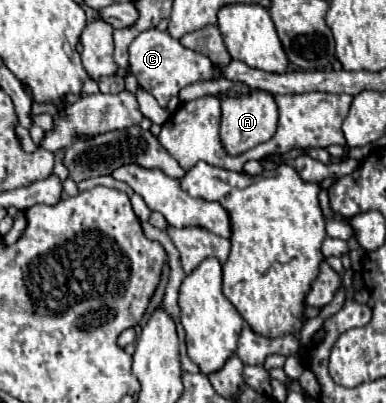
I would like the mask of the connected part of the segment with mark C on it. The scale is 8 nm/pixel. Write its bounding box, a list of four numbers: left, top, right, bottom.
[129,28,219,108]

